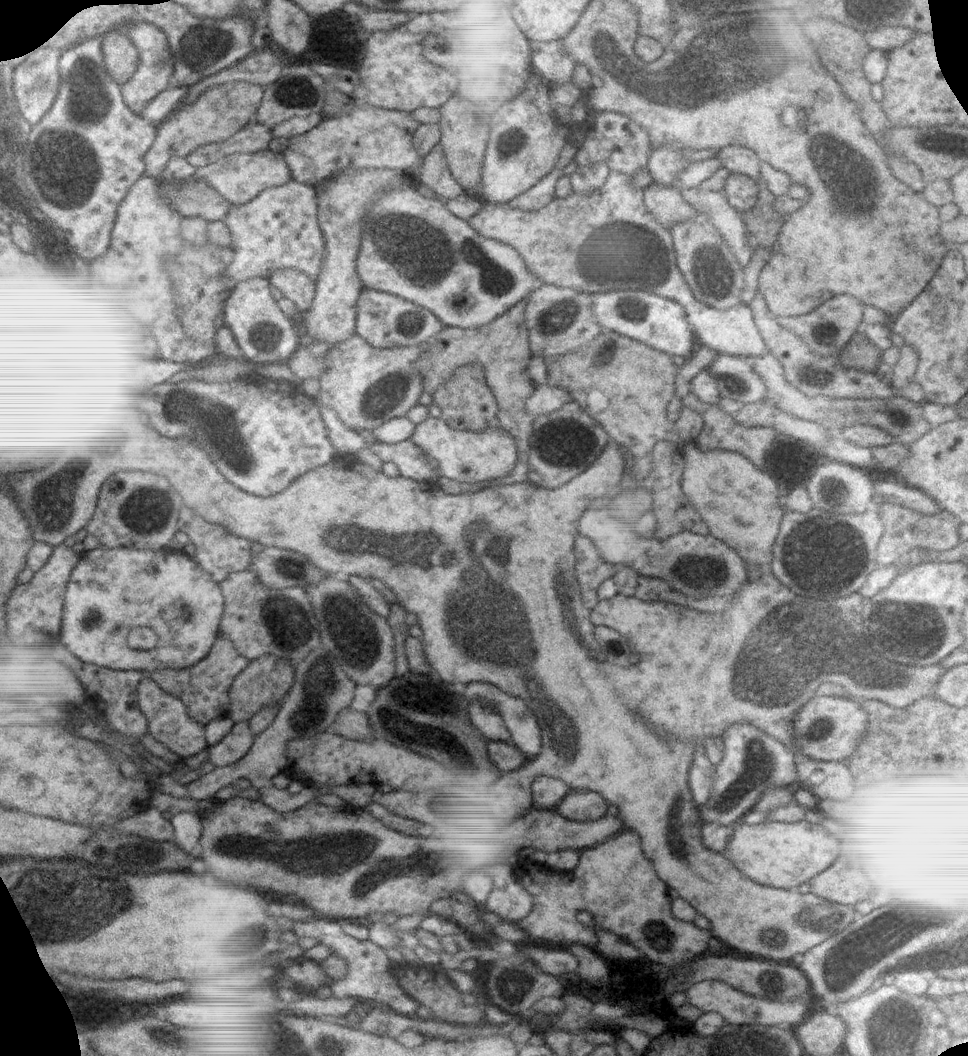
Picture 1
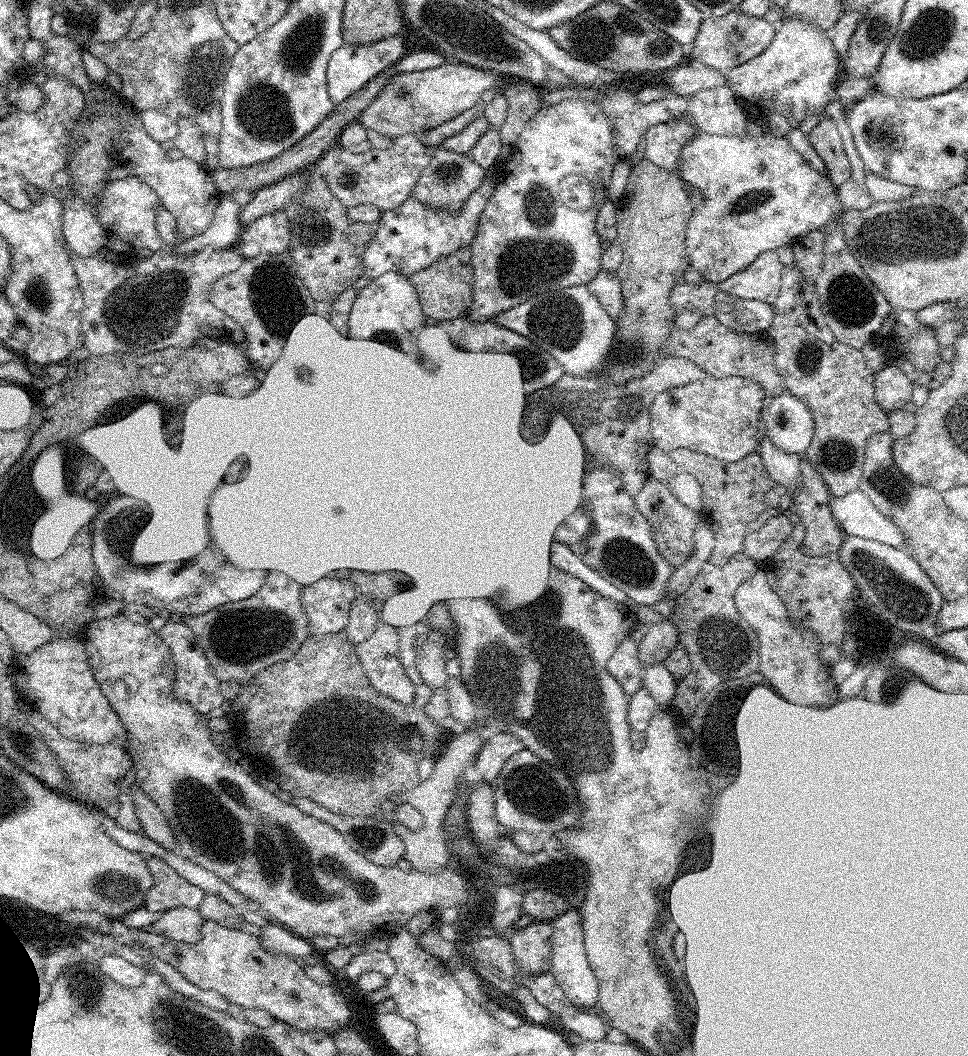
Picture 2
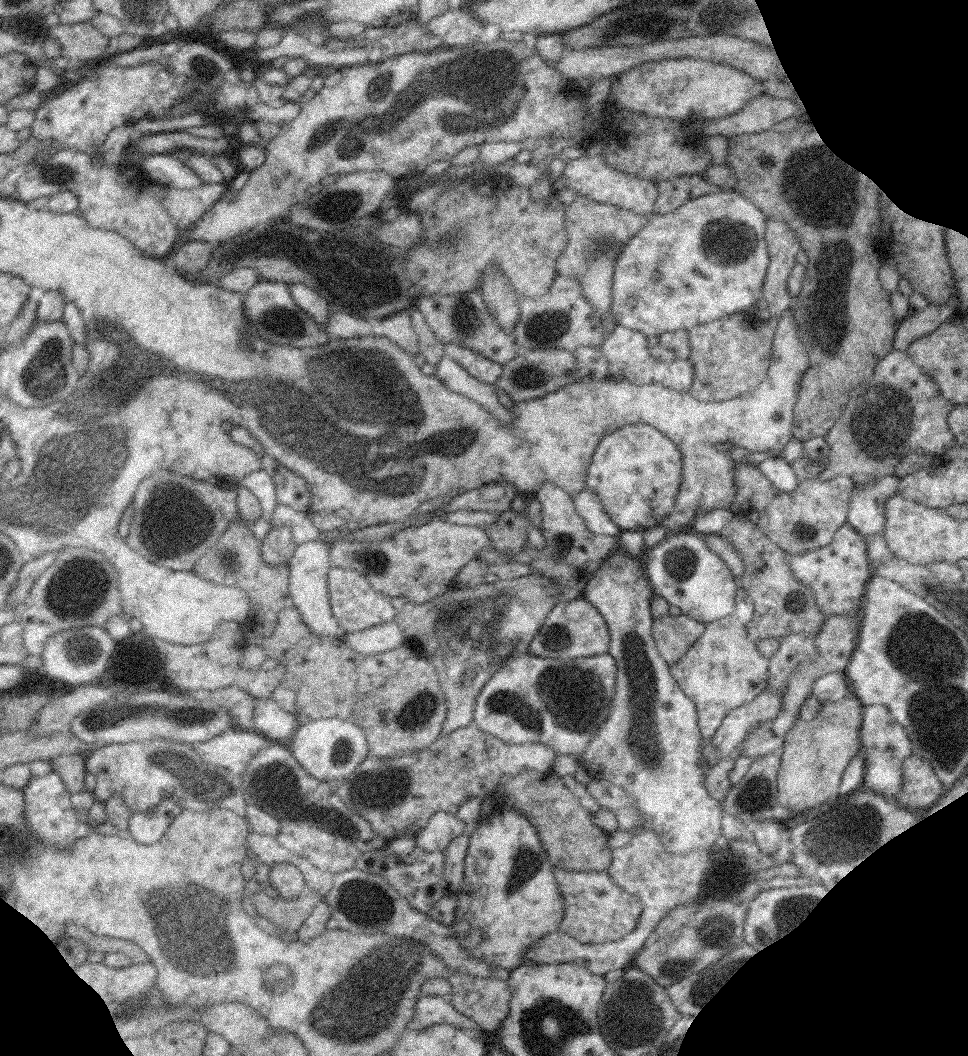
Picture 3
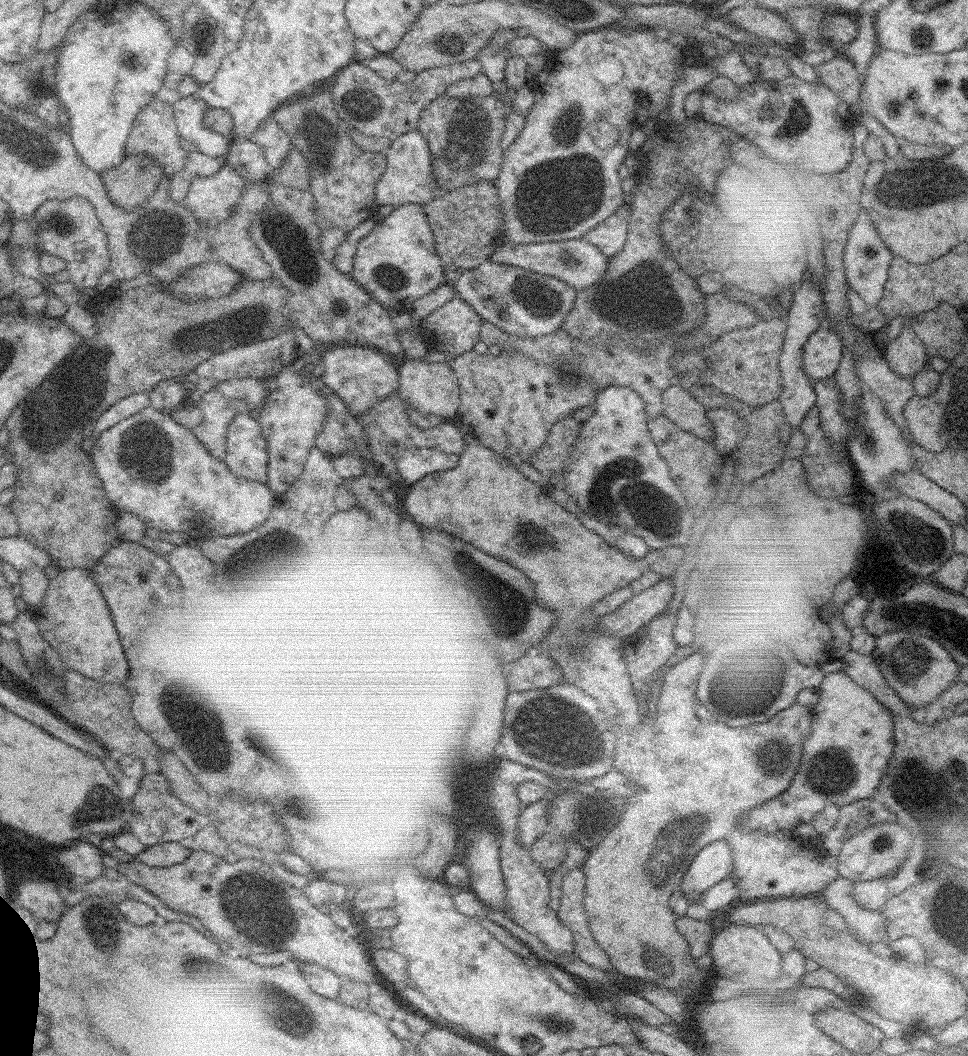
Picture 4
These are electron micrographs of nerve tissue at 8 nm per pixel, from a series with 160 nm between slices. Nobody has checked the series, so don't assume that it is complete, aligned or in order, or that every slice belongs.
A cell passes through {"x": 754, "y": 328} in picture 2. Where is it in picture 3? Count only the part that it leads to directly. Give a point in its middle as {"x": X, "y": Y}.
{"x": 442, "y": 827}

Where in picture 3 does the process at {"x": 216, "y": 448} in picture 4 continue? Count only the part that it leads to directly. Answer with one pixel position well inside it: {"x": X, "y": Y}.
{"x": 730, "y": 356}

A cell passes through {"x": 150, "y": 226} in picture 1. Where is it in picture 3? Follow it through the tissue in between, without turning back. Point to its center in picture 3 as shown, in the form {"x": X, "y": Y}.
{"x": 835, "y": 574}

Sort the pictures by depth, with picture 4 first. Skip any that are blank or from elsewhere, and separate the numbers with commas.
4, 2, 3, 1

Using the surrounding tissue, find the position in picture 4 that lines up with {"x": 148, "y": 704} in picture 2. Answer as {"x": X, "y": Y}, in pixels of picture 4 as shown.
{"x": 152, "y": 635}

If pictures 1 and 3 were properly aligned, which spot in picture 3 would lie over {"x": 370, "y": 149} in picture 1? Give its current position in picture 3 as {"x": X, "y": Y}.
{"x": 659, "y": 781}

